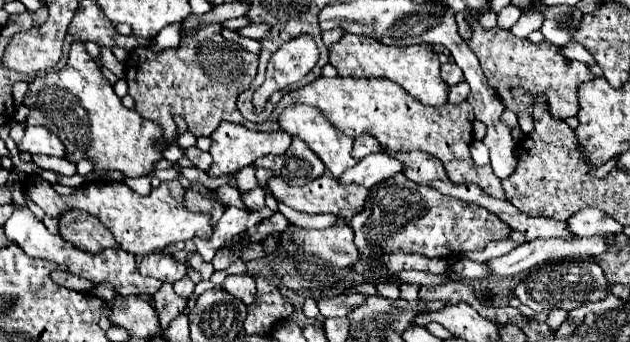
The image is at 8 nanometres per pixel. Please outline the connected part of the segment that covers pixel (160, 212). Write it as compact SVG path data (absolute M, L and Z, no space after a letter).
M31 177L31 183L25 187L25 193L51 217L59 217L59 213L63 213L63 209L81 209L81 211L87 211L87 213L99 217L99 221L103 221L103 225L107 225L107 229L111 229L119 247L123 251L129 251L139 257L157 253L171 243L189 241L193 237L209 239L213 235L213 227L209 223L211 217L207 213L185 209L185 205L183 205L185 189L177 179L161 183L157 189L151 189L151 193L147 197L137 195L127 185L117 183L117 181L91 183L87 189L81 189L81 191L65 197L65 195L59 195L41 177Z

